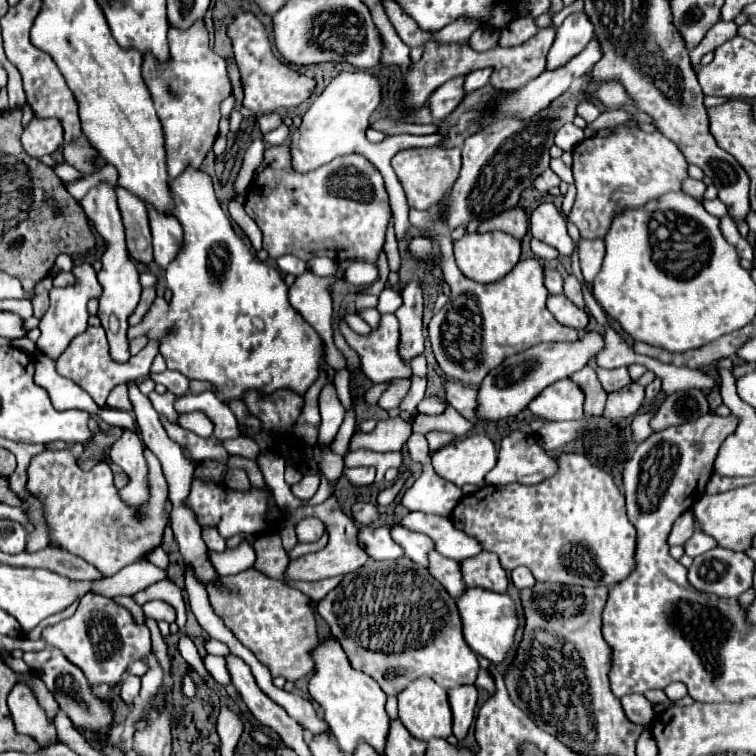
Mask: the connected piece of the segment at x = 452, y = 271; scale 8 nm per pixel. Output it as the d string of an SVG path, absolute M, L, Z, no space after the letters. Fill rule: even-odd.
M448 233L436 237L444 257L444 279L450 285L448 303L430 319L428 337L440 369L470 387L478 387L482 379L496 369L506 357L520 353L540 341L576 341L578 331L560 325L546 309L548 291L544 287L544 271L536 259L520 261L502 281L482 285L464 277L456 269L452 255L452 239Z

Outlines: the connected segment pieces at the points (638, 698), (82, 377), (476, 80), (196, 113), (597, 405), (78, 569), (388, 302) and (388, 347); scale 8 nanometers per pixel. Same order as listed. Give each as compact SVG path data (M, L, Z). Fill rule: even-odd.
M626 695L620 699L626 717L632 723L648 723L654 719L654 711L650 701L644 695Z
M88 327L84 333L74 337L74 341L68 345L68 349L60 355L56 369L64 377L68 377L76 385L80 385L96 401L98 407L104 407L110 391L116 385L122 385L122 383L128 383L128 381L138 379L142 375L148 375L150 365L152 365L156 355L158 355L158 343L150 341L138 355L134 355L134 359L128 359L128 363L116 363L110 357L110 347L108 347L108 339L106 339L104 329L102 327Z
M476 69L474 73L470 73L464 81L464 89L466 91L474 91L474 89L480 89L484 87L488 81L490 81L490 75L492 75L492 69Z
M196 21L188 29L168 27L168 45L170 59L166 63L156 61L150 53L144 55L142 77L152 99L156 99L154 107L164 125L168 173L170 179L174 179L180 177L186 167L202 167L202 161L218 135L220 103L232 93L232 85L226 73L226 61L210 49L204 21Z
M584 367L582 371L574 373L570 379L576 381L586 395L586 413L584 415L588 415L588 417L602 415L604 403L606 403L606 391L602 389L602 385L598 381L596 371L592 367Z
M50 547L52 553L44 553L44 557L48 559L46 569L56 571L62 577L68 577L72 581L98 581L104 575L100 575L98 571L92 569L90 563L84 563L80 557L74 557L72 553L66 553L66 549L58 549L58 547Z
M384 287L382 293L378 295L378 311L380 313L394 313L398 307L402 305L402 297L400 291L392 289L392 287Z
M382 315L378 327L372 329L372 333L368 337L362 337L358 333L354 333L352 329L348 329L348 325L340 323L340 331L346 339L346 343L358 353L360 363L362 363L362 373L372 381L372 383L384 383L390 379L406 379L412 375L412 369L406 361L402 361L400 353L398 353L398 343L400 343L400 333L398 333L398 319L396 315Z

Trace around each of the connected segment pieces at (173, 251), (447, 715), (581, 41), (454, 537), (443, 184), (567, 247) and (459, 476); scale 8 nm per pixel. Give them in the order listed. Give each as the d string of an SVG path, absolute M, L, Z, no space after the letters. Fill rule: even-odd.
M154 207L148 209L150 215L150 229L152 229L152 245L154 245L154 261L160 265L160 269L166 269L166 265L178 255L178 249L182 247L182 225L172 215L160 215Z
M418 677L398 695L398 711L402 725L420 741L430 741L434 737L448 739L452 735L452 709L448 703L448 693L430 677Z
M584 11L572 13L558 27L556 41L548 53L548 69L558 69L576 57L586 43L594 37L594 27Z
M412 511L400 523L412 531L428 535L436 543L436 551L454 561L466 561L484 551L476 537L456 529L448 517Z
M412 147L412 149L402 149L392 157L392 167L406 191L408 205L420 211L428 211L434 205L440 205L454 181L458 179L460 167L462 167L462 157L460 149L444 149L444 147Z
M542 203L532 211L530 231L532 237L540 239L546 245L556 247L560 255L570 257L574 253L574 241L566 231L566 219L552 203Z
M468 435L432 453L432 467L456 487L466 483L482 487L484 475L494 467L494 443L486 435Z

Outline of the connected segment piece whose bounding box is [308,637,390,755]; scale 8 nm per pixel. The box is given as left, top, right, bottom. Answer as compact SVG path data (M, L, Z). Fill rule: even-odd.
M334 637L320 643L312 655L316 661L316 673L312 675L308 689L310 689L312 699L324 707L326 723L332 735L336 737L340 749L352 755L358 743L364 741L370 747L374 747L376 753L384 755L386 737L390 729L390 717L384 709L386 705L384 691L376 685L372 677L368 677L362 671L352 669L352 665L346 659L344 649L338 645L338 641L334 641Z

